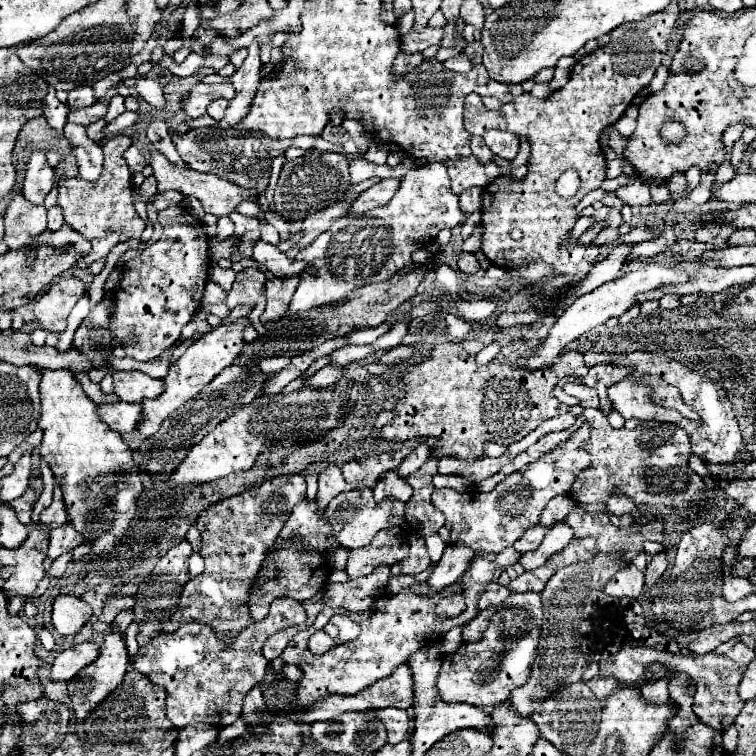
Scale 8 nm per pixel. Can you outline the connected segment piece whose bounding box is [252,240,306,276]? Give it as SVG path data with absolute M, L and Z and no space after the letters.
M264 240L254 242L252 258L262 268L272 272L274 276L292 276L292 274L300 274L302 270L306 270L306 266L300 260L286 258L286 254L282 254L276 246L272 246L272 244L264 242Z

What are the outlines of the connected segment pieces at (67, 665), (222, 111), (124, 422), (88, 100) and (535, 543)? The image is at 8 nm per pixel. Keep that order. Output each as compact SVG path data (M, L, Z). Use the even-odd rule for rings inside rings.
M82 642L76 644L74 648L64 650L50 666L50 680L52 682L72 680L86 664L96 660L96 656L98 656L98 644L94 642Z
M216 100L216 102L212 102L210 106L208 106L208 114L212 116L212 118L216 118L216 120L222 120L224 116L226 116L226 108L228 108L228 100Z
M102 402L96 406L100 420L104 420L112 430L120 434L128 434L134 430L136 422L140 420L140 404L128 402Z
M80 86L68 92L66 106L80 108L80 106L92 106L94 104L94 88L92 86Z
M532 526L532 528L528 528L524 532L524 536L520 540L516 540L514 548L518 552L522 552L522 554L524 552L530 552L530 550L536 550L540 546L540 540L544 538L544 532L548 532L546 526Z

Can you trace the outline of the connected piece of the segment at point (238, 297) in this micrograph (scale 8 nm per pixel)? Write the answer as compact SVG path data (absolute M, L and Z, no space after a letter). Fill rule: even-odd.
M244 268L236 274L232 290L228 292L228 306L234 308L238 304L254 306L256 298L264 294L266 274L260 268Z

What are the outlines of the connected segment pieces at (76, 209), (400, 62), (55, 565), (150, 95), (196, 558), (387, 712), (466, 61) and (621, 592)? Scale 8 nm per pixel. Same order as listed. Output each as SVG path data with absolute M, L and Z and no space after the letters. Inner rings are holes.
M120 134L104 142L104 170L96 182L78 178L64 178L60 184L58 204L64 210L64 222L70 224L84 238L102 238L106 232L122 232L130 238L140 238L144 230L142 218L132 204L132 174L122 158L122 152L130 146L130 138Z
M398 52L396 60L394 60L394 72L396 74L404 74L404 72L410 72L412 68L416 68L420 62L422 62L422 54L416 52L416 54L408 54L408 52Z
M69 551L63 555L61 555L58 559L54 560L52 563L52 568L48 570L48 576L60 576L62 572L66 571L68 562L72 560L72 551Z
M143 78L141 84L135 84L138 95L157 110L165 107L162 86L158 79Z
M194 552L194 554L188 558L188 562L190 579L196 577L196 574L200 574L200 572L204 570L204 558L202 558L198 552Z
M382 708L378 710L378 716L384 720L388 730L388 744L398 744L400 740L408 738L410 732L410 716L406 710L398 708Z
M460 52L458 56L454 56L454 58L446 60L444 64L446 64L446 68L450 68L450 70L456 70L456 72L470 72L470 70L474 68L472 60L470 60L470 58L468 58L464 52Z
M626 566L612 576L612 580L606 584L604 592L614 598L638 598L644 588L644 574L636 566Z

